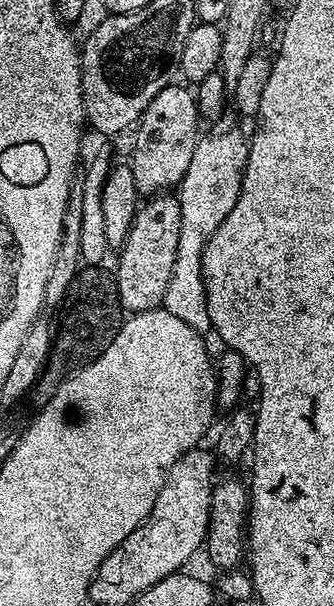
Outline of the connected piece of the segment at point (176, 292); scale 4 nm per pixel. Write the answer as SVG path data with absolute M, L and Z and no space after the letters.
M220 118L209 125L210 133L199 135L198 145L192 153L192 163L179 182L176 195L180 206L180 243L176 246L176 262L172 265L172 278L168 278L168 290L164 290L164 298L161 307L168 310L168 314L180 318L180 322L190 326L192 330L206 334L211 331L208 318L208 298L204 290L204 278L202 277L202 255L204 246L208 246L208 238L216 234L220 222L228 218L232 206L236 206L240 186L242 185L242 172L246 169L246 159L250 153L247 133L242 133L242 128L234 120Z

